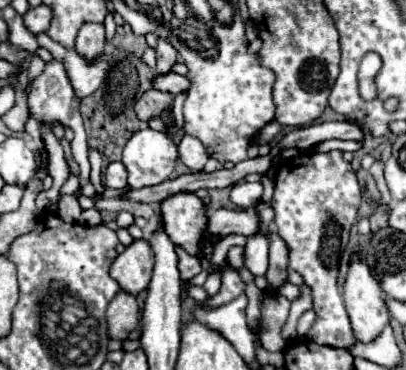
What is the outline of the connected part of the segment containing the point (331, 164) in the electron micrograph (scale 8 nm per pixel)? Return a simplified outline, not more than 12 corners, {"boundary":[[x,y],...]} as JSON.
{"boundary":[[342,151],[294,157],[272,207],[312,291],[306,339],[358,341],[336,279],[360,205]]}

